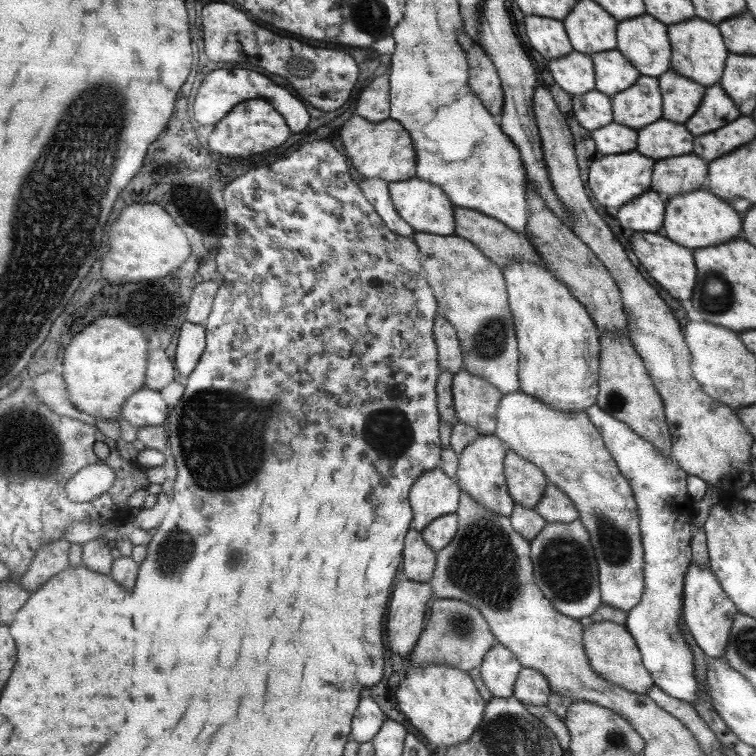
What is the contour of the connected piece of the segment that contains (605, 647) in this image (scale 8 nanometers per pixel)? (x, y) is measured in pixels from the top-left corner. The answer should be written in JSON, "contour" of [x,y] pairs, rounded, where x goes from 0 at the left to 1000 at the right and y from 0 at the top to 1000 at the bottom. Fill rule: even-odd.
{"contour":[[[807,821],[784,824],[771,832],[771,852],[775,854],[783,884],[799,896],[799,899],[841,918],[856,918],[858,910],[865,907],[865,897],[851,878],[851,866],[844,849],[835,840],[828,825]]]}

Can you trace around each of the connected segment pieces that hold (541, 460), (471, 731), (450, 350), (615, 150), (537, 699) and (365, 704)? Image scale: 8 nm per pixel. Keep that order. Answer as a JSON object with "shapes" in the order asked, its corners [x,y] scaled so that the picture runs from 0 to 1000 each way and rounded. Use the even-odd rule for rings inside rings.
{"shapes":[[[[687,516],[665,522],[664,532],[660,533],[659,563],[653,575],[669,586],[675,595],[718,620],[724,635],[755,657],[766,676],[766,687],[776,697],[783,725],[791,738],[792,776],[798,799],[824,807],[827,811],[836,808],[851,791],[853,779],[852,726],[849,700],[845,697],[844,664],[840,661],[833,636],[820,624],[817,611],[776,546],[741,545],[739,541],[720,534],[713,525],[701,524]]],[[[570,878],[557,882],[542,880],[534,897],[529,899],[524,923],[529,939],[542,958],[553,964],[569,984],[601,988],[623,976],[632,966],[634,958],[643,944],[644,927],[634,915],[627,897],[620,888],[601,884],[591,878]]],[[[585,415],[577,419],[574,426],[574,447],[581,454],[582,483],[587,491],[595,492],[601,497],[612,491],[615,484],[606,437]]],[[[808,161],[783,176],[791,205],[823,204],[841,198],[841,172]]],[[[692,884],[681,899],[680,921],[694,934],[724,934],[729,923],[728,901],[706,884]]],[[[483,921],[476,926],[476,934],[466,956],[467,979],[475,983],[489,981],[511,951],[499,929],[492,926],[492,922]]]]}

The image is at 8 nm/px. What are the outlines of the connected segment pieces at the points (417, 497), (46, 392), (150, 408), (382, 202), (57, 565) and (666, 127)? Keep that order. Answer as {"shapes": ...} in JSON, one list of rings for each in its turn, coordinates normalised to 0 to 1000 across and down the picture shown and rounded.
{"shapes":[[[[573,619],[554,630],[544,648],[549,688],[545,701],[560,704],[582,683],[598,681],[607,675],[610,651],[604,636],[585,619]]],[[[69,491],[61,492],[58,500],[50,497],[50,500],[42,503],[45,503],[42,513],[69,545],[79,550],[99,553],[101,556],[106,556],[106,558],[111,558],[111,561],[128,561],[128,553],[103,542],[94,533],[89,508],[82,496],[77,497],[77,495]]],[[[188,513],[163,534],[157,557],[173,558],[177,563],[216,563],[221,558],[222,536],[212,517]]],[[[476,234],[476,249],[484,255],[485,263],[496,271],[496,279],[507,287],[519,307],[542,315],[548,312],[549,303],[528,284],[526,276],[519,267],[515,255],[516,243],[512,239],[504,235]]],[[[77,713],[58,721],[42,742],[37,757],[24,770],[38,784],[48,783],[69,762],[93,753],[93,720],[87,713]]],[[[870,159],[868,164],[844,172],[847,175],[847,196],[852,206],[862,206],[865,212],[913,204],[918,193],[915,177],[902,164],[892,164],[884,159]]]]}

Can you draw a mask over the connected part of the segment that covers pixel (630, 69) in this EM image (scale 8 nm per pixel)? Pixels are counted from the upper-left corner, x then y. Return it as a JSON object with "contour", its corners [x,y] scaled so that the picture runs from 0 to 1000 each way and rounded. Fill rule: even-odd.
{"contour":[[[817,65],[782,71],[787,83],[787,118],[810,130],[839,114],[847,103],[845,91]]]}

